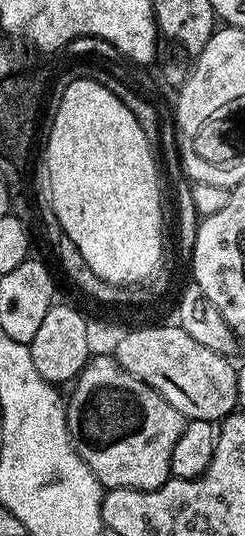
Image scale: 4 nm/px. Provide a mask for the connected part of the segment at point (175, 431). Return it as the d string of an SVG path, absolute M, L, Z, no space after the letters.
M113 355L97 356L86 361L66 400L66 425L76 454L84 458L88 470L96 474L103 489L156 490L165 480L171 479L172 450L180 439L187 417L182 416L180 410L176 410L176 406L169 404L159 392L152 390L152 386L128 374L128 370L124 370Z

